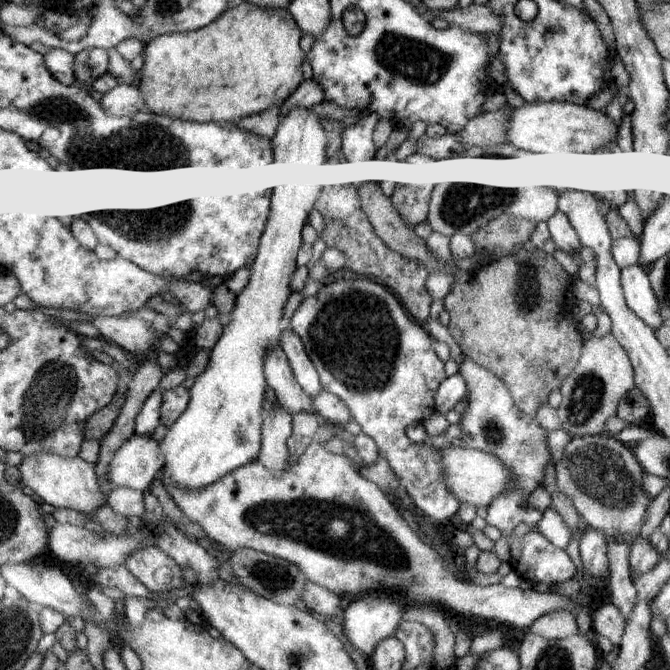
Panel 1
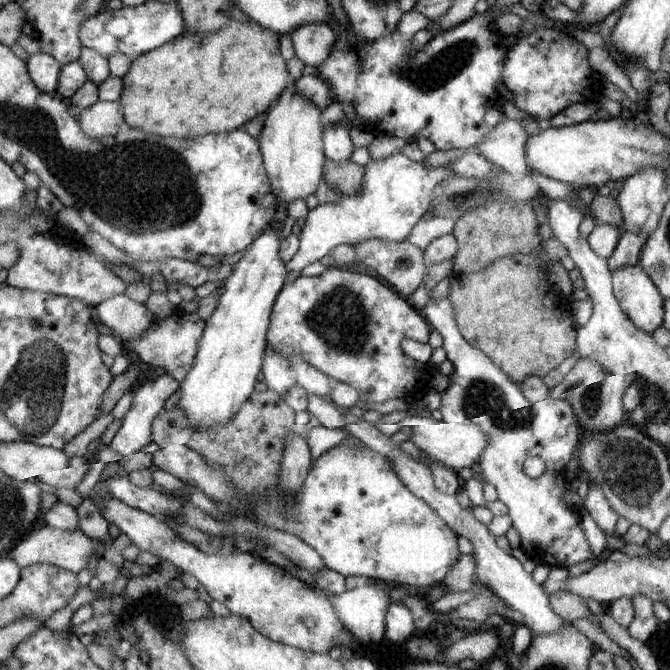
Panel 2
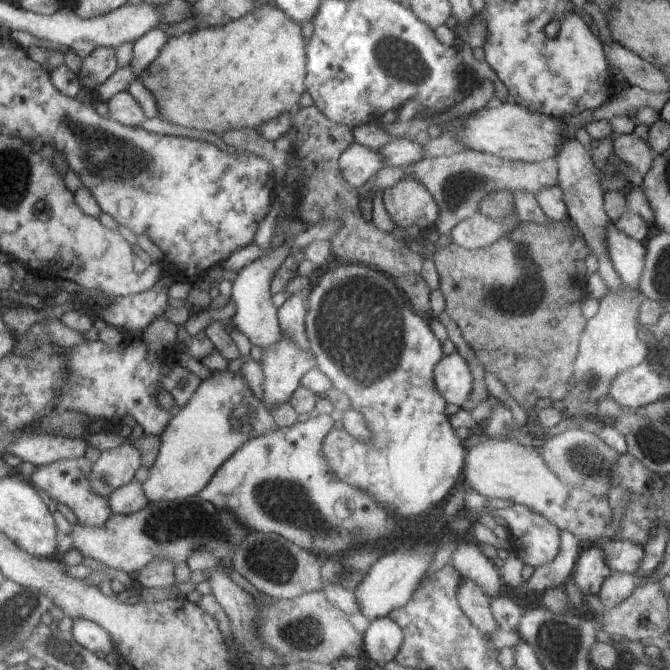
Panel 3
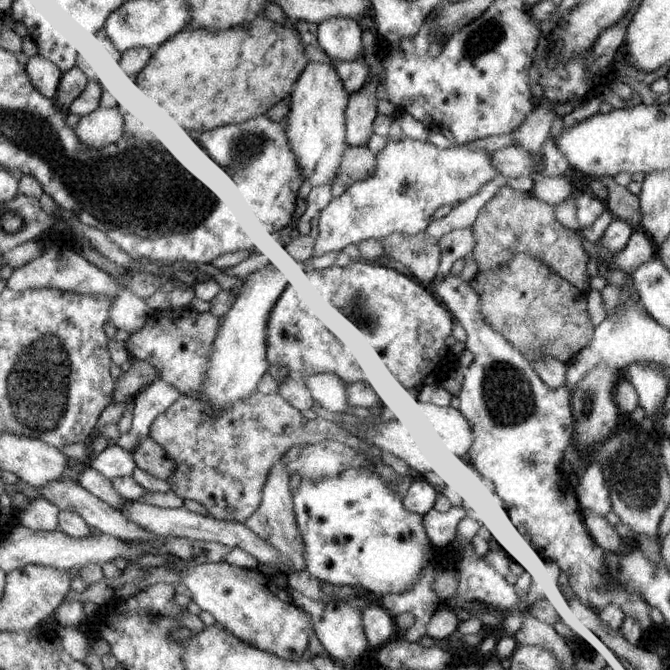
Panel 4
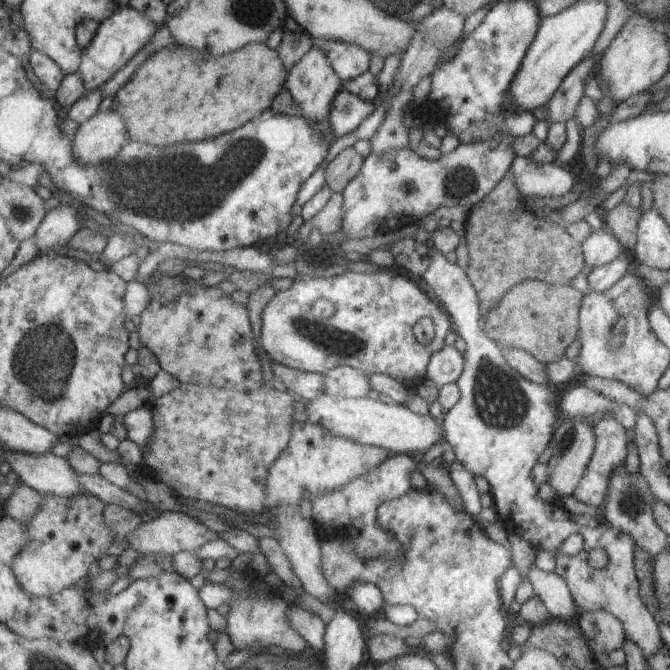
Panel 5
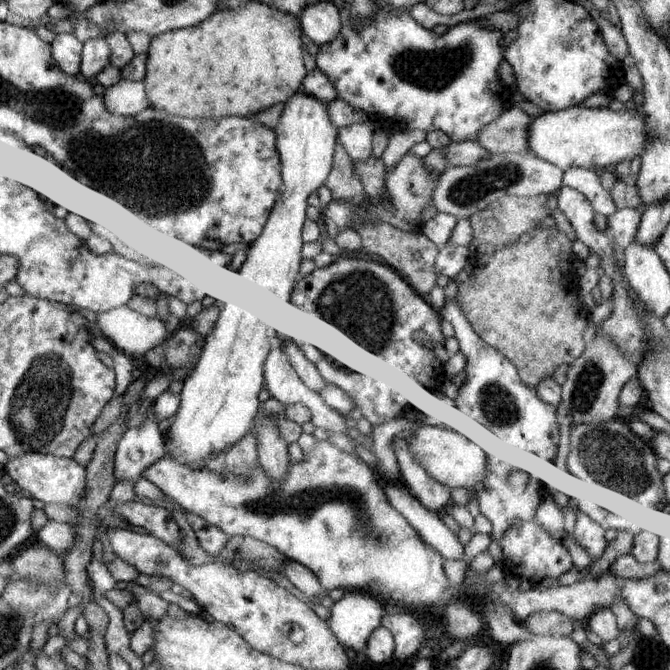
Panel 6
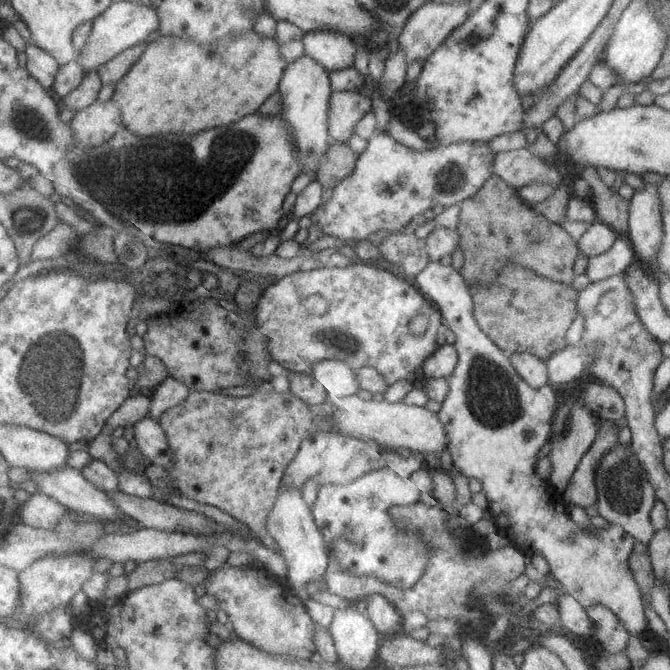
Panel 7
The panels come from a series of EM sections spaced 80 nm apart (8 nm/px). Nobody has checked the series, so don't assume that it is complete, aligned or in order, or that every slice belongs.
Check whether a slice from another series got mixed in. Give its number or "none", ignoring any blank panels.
none

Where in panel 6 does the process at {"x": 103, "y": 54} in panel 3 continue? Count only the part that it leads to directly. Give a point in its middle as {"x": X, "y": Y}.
{"x": 97, "y": 54}

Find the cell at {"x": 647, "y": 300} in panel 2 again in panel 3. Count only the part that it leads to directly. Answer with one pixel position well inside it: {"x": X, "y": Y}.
{"x": 628, "y": 255}

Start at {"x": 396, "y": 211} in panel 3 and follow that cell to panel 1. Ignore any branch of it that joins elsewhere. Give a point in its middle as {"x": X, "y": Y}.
{"x": 412, "y": 198}

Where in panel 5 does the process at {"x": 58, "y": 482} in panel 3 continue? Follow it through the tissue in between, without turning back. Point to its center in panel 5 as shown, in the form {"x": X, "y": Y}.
{"x": 19, "y": 435}

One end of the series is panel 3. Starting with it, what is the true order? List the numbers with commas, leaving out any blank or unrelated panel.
3, 1, 6, 2, 4, 7, 5

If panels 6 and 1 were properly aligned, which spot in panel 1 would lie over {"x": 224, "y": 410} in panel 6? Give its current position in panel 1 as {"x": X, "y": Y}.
{"x": 230, "y": 417}

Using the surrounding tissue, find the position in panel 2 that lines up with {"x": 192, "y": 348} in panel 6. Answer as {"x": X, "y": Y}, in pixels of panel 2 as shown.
{"x": 187, "y": 338}

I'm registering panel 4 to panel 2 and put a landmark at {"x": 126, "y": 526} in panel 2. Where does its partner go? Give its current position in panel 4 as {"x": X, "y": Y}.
{"x": 110, "y": 532}

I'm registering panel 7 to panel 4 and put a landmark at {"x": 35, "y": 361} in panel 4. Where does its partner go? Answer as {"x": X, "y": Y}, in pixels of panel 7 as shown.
{"x": 49, "y": 360}

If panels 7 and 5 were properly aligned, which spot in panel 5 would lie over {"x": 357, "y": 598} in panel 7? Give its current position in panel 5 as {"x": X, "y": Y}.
{"x": 350, "y": 593}

